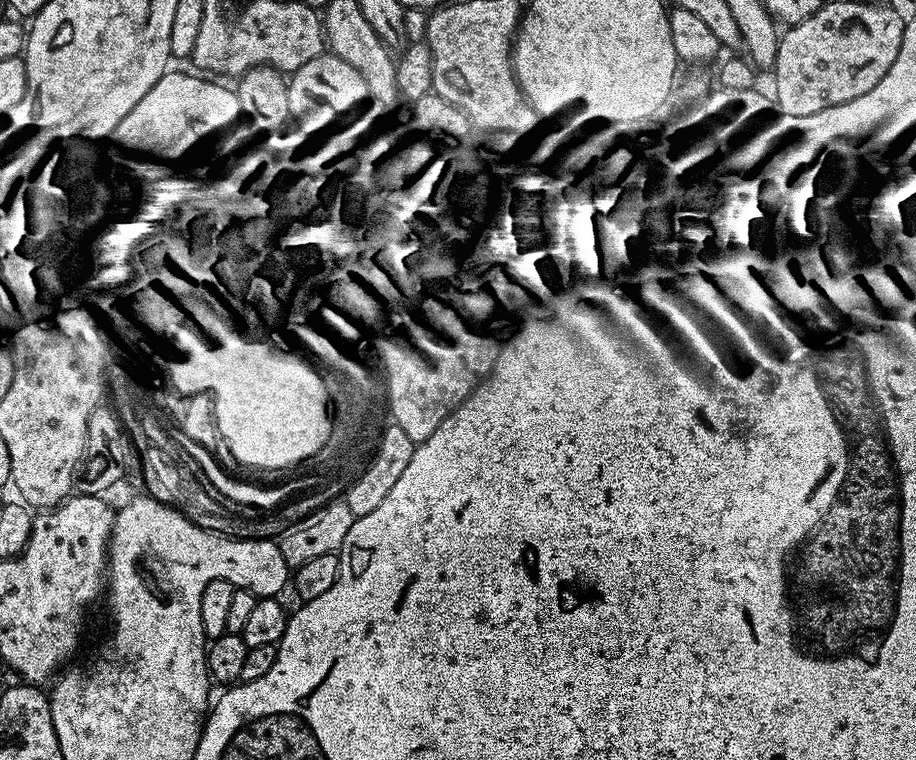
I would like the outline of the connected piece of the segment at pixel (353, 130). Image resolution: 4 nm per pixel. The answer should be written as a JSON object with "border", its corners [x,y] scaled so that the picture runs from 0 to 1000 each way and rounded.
{"border":[[[361,71],[338,76],[334,87],[318,96],[314,105],[314,122],[317,124],[318,162],[324,163],[336,179],[389,187],[403,172],[401,161],[393,158],[393,151],[397,147],[397,137],[403,136],[400,108],[395,97],[391,97],[386,87],[373,82],[373,76]]]}

